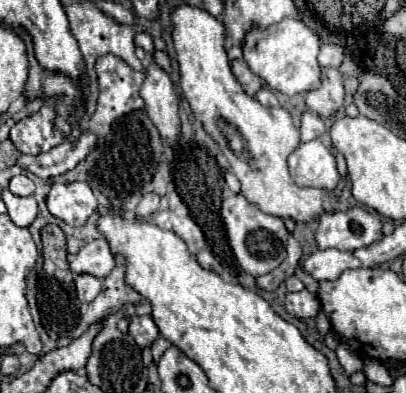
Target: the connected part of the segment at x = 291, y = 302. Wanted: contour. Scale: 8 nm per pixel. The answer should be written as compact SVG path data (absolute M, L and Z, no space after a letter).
M298 291L298 293L288 293L286 295L286 311L298 319L308 319L316 317L318 313L318 299L308 291Z

